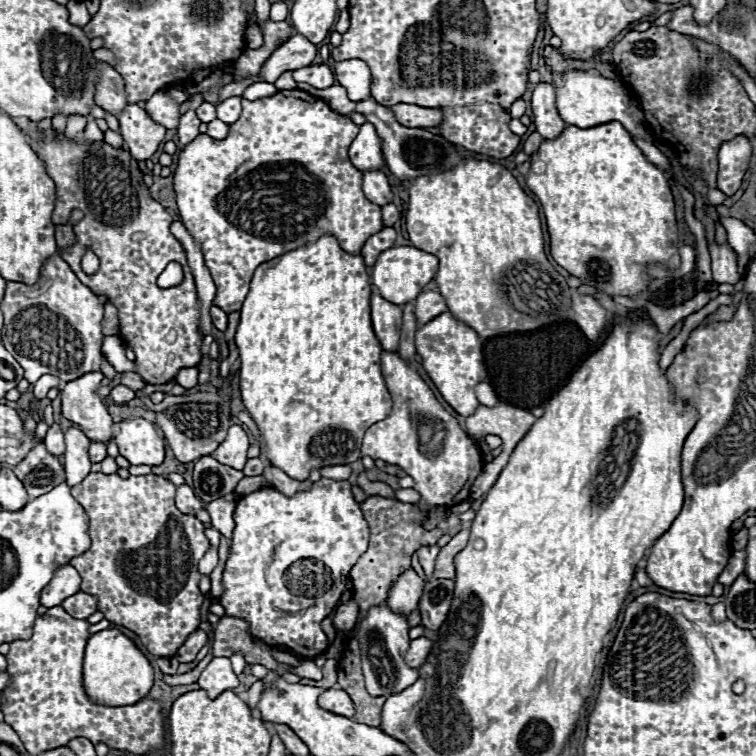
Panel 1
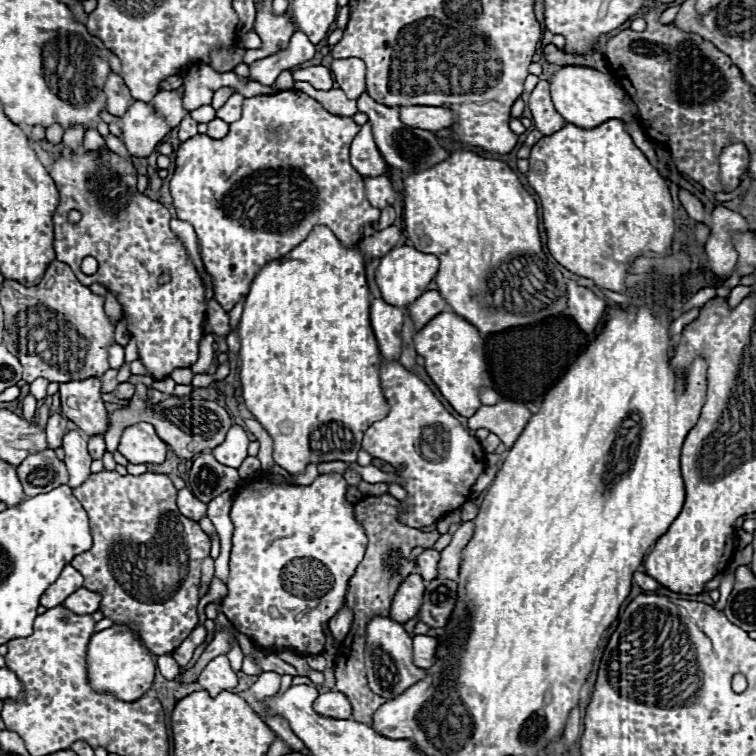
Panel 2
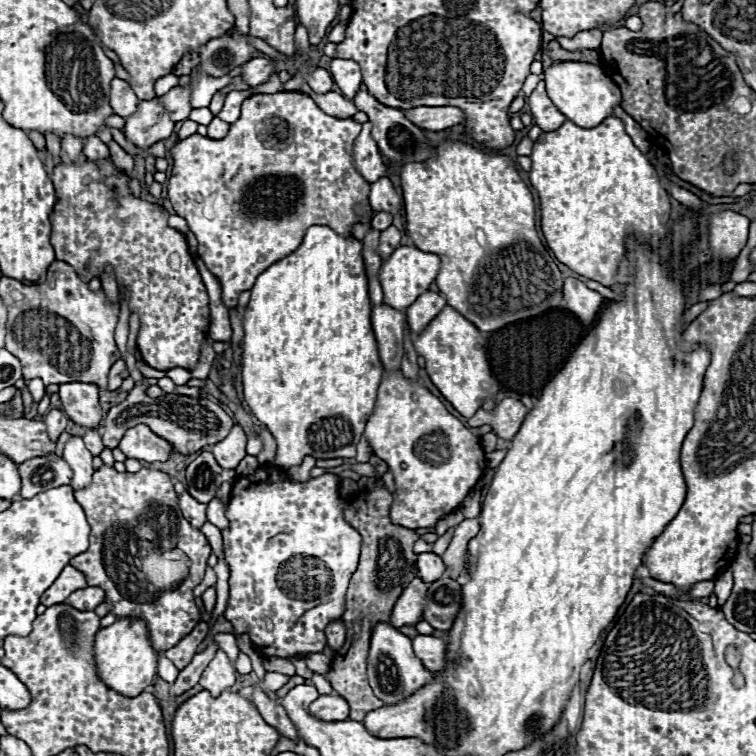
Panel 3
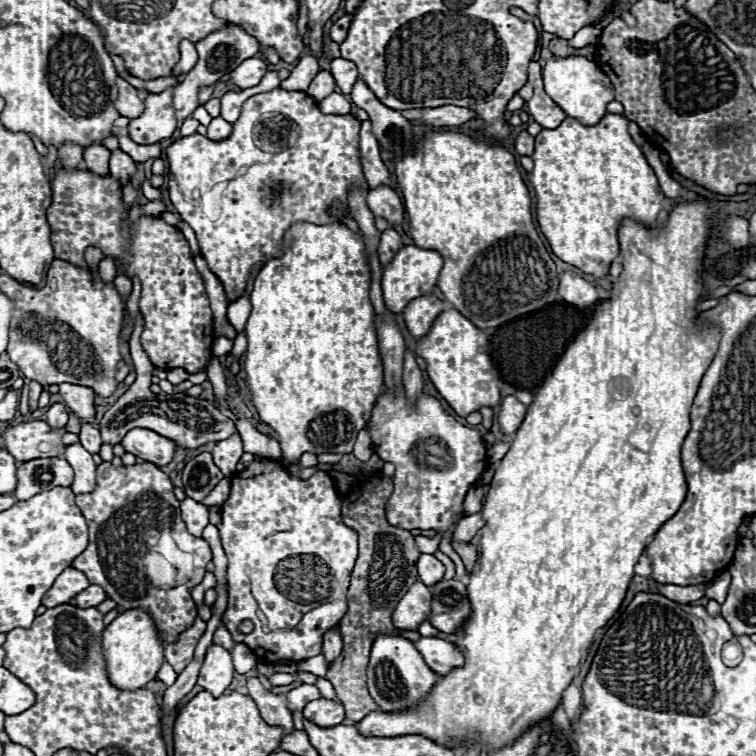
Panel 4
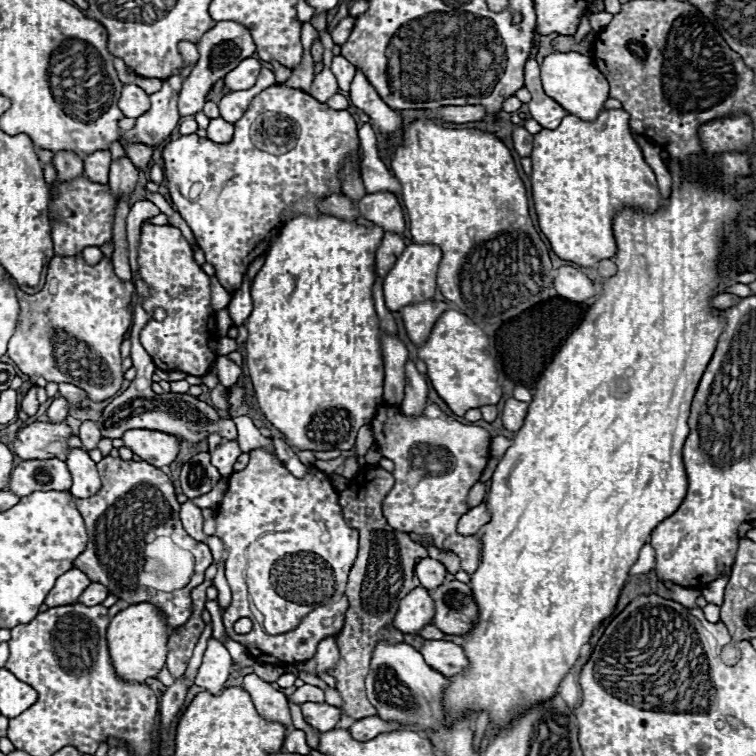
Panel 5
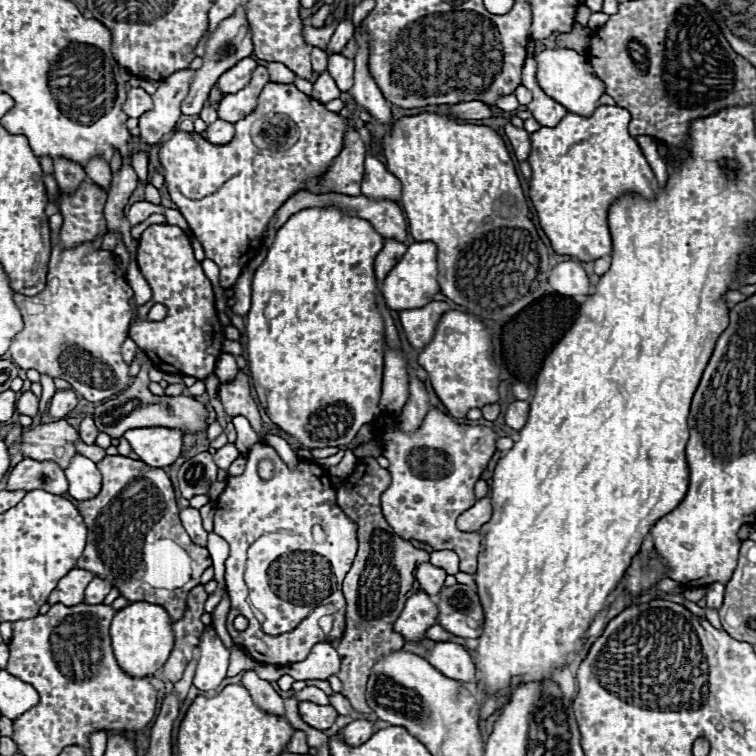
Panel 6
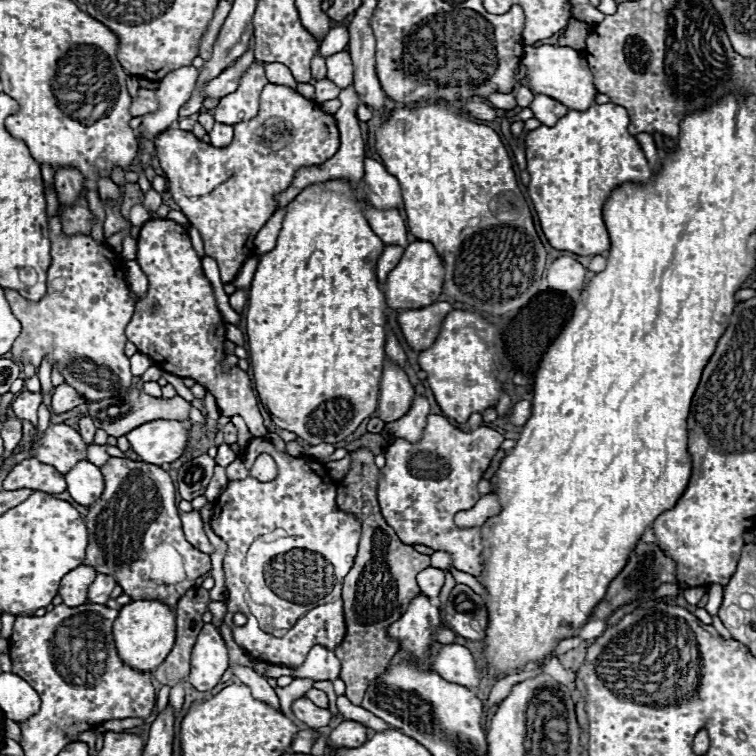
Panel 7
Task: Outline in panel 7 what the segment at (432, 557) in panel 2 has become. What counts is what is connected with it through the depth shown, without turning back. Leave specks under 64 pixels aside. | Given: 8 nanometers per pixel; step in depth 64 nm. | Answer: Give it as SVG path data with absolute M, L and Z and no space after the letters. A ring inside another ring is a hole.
M430 566L418 574L418 586L422 594L426 594L428 598L438 598L442 584L444 584L444 570L440 568Z

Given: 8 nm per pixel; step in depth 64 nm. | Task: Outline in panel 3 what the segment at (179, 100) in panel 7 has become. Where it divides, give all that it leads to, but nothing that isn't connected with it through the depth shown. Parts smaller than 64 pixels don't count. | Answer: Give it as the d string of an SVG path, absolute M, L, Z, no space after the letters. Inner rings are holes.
M160 98L142 100L138 112L126 118L124 134L138 148L148 148L158 140L170 138L174 132L174 122L168 116Z

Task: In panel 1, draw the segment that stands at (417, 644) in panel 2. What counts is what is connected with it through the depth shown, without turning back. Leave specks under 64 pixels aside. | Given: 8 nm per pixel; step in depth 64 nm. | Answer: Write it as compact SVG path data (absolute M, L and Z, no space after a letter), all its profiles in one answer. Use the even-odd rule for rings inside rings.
M424 636L412 640L410 650L408 650L408 654L406 654L408 666L418 668L418 666L426 664L426 658L428 658L428 654L430 654L430 648L432 648L432 640L428 640L428 638L424 638Z

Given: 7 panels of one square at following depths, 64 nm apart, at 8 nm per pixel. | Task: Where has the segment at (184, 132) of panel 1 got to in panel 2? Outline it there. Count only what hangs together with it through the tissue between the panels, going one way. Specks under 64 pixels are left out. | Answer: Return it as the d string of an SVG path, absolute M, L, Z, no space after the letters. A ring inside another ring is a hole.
M186 116L186 118L180 122L180 126L178 126L178 138L180 138L180 142L184 142L184 140L196 136L196 134L198 134L196 126L198 126L198 122L192 120L190 116Z

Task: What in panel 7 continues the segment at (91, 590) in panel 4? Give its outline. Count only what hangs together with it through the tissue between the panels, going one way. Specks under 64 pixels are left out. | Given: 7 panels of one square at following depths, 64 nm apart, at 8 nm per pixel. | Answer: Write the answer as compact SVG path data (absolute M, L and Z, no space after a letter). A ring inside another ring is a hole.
M98 574L90 586L88 600L92 604L106 604L110 600L110 592L114 590L114 586L116 586L114 578L110 578L108 574Z

